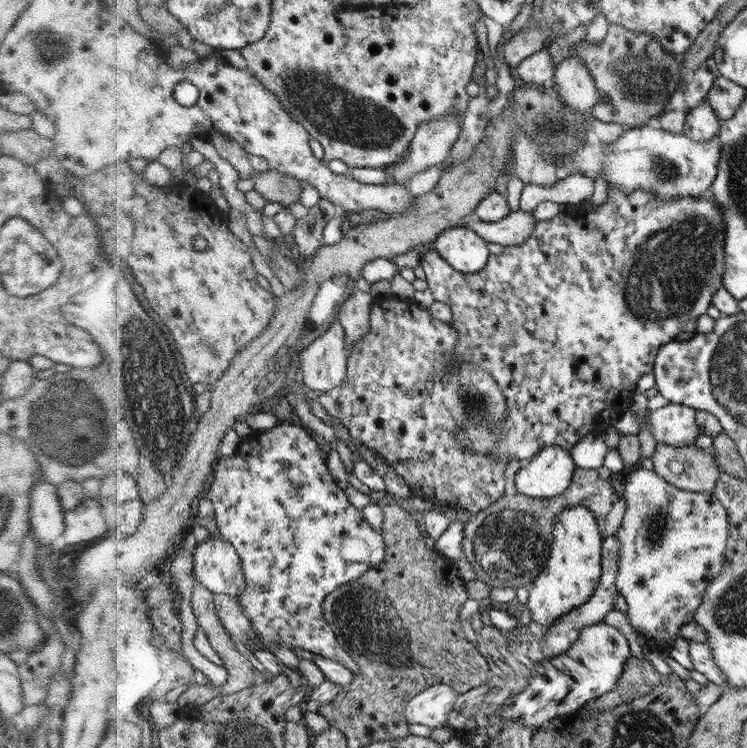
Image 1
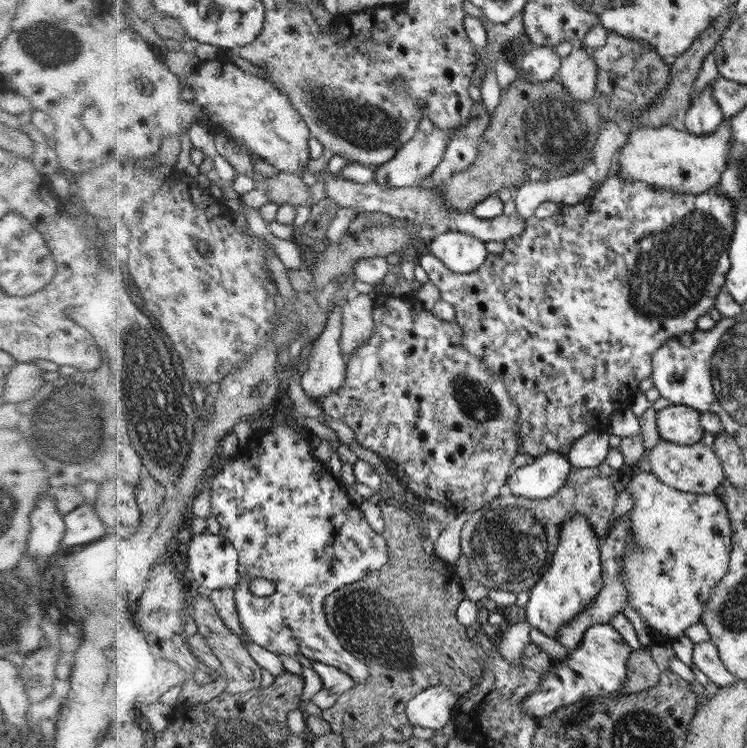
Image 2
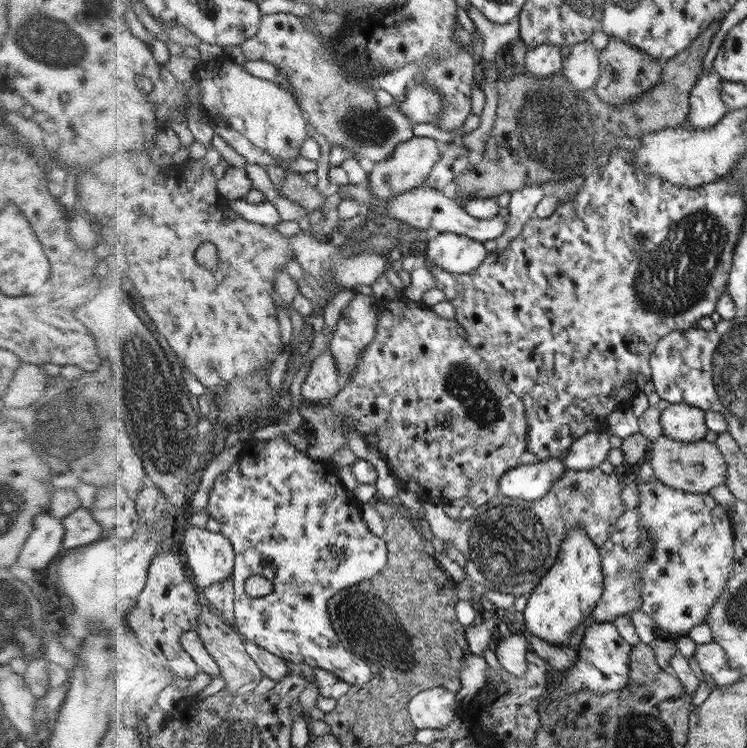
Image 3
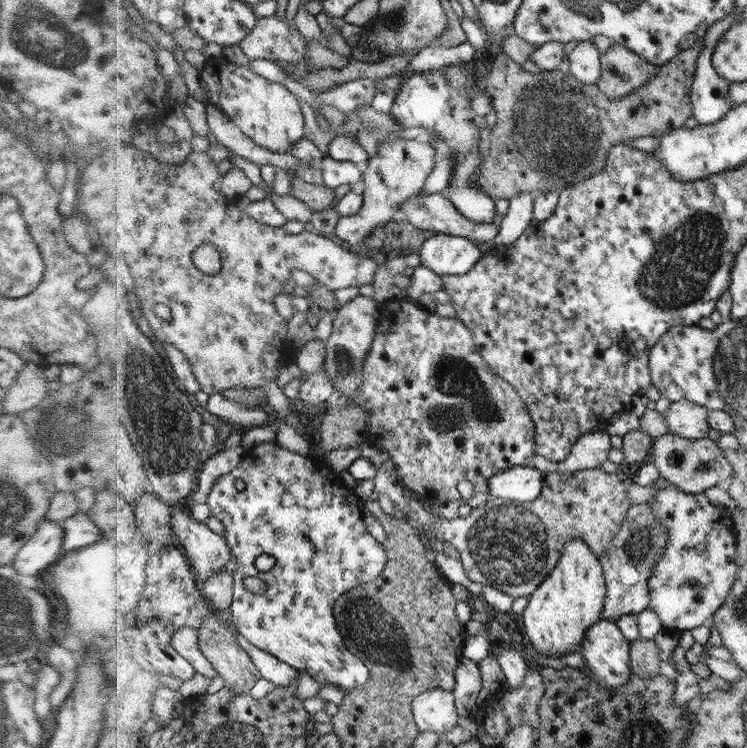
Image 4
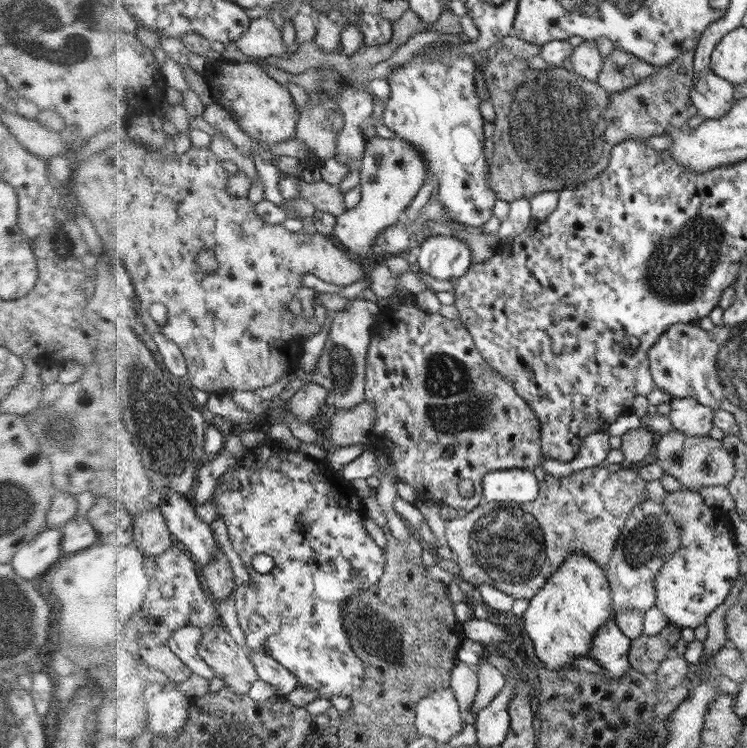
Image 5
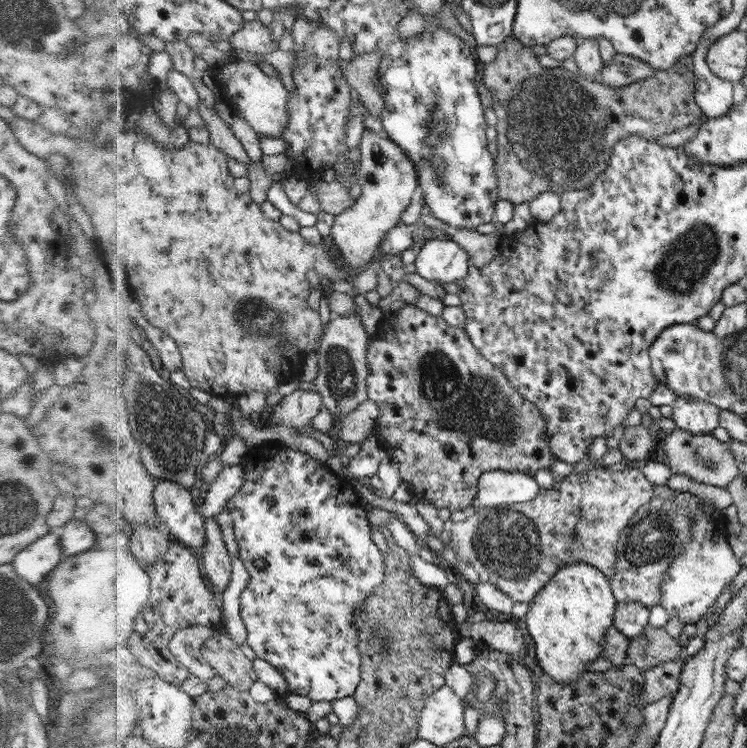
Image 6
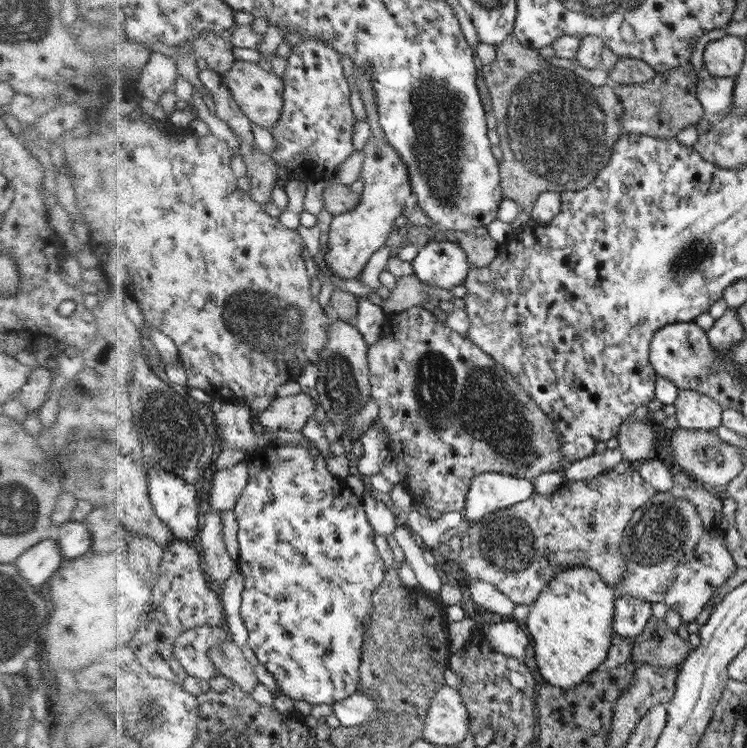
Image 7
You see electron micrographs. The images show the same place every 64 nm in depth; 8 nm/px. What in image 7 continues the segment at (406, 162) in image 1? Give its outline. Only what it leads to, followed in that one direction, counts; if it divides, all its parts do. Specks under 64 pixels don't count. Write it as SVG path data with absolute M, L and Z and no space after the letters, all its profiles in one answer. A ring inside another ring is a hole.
M374 136L368 139L363 147L364 162L361 178L364 191L361 194L360 206L350 212L336 215L332 230L329 232L329 249L324 255L331 275L343 280L360 279L367 262L387 241L393 230L394 220L402 215L406 199L413 193L410 181L410 169L406 161L385 136Z

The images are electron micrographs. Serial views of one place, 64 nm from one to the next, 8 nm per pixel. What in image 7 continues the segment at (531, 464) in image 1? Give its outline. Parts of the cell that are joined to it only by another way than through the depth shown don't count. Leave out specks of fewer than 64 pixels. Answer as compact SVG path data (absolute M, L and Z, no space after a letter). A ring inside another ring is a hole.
M496 472L480 474L474 478L468 492L466 508L463 510L463 525L478 523L492 511L518 505L534 494L533 481L530 478Z

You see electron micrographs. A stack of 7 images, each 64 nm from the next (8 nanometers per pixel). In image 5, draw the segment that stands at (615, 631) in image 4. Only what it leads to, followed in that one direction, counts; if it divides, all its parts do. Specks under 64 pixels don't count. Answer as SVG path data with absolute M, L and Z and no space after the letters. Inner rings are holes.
M608 621L597 630L588 657L601 664L604 678L620 680L631 669L631 641L615 622Z

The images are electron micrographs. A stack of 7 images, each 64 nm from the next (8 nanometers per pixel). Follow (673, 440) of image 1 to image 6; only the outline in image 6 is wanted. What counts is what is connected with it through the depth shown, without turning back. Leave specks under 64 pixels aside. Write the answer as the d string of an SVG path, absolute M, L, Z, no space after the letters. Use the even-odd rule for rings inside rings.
M677 396L672 407L672 420L677 429L696 436L708 435L719 426L720 412L714 404L688 396Z

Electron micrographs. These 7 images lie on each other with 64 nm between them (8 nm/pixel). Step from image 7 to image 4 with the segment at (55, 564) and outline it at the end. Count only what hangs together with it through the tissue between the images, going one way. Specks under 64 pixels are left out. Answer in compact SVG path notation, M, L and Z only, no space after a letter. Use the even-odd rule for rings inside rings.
M45 518L38 524L36 533L13 558L13 567L18 573L28 576L36 576L42 570L48 570L46 566L54 564L63 548L63 536L62 526Z

